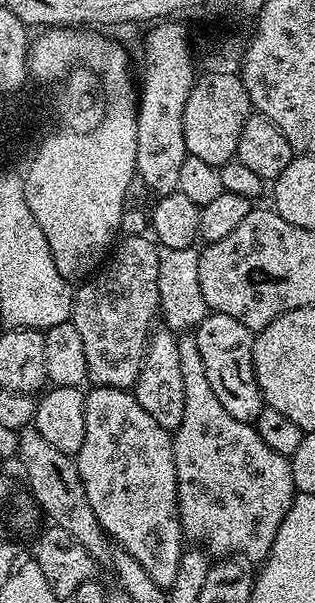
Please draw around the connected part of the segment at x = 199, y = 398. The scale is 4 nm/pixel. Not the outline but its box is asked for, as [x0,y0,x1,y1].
[172,335,297,562]

